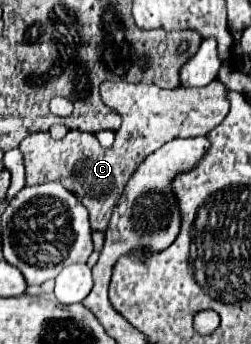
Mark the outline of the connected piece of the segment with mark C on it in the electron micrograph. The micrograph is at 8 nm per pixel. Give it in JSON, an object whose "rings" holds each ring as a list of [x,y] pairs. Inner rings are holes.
{"rings":[[[212,80],[202,88],[176,88],[162,90],[154,84],[130,84],[130,82],[106,82],[100,88],[102,102],[122,116],[122,128],[116,132],[116,140],[110,148],[102,148],[98,138],[88,132],[70,130],[62,140],[52,140],[48,132],[36,132],[20,142],[26,164],[26,184],[42,184],[60,180],[90,212],[92,230],[106,232],[112,208],[124,192],[134,168],[150,156],[150,152],[162,148],[176,138],[204,136],[216,128],[228,114],[230,102],[226,100],[226,86],[220,80]]]}

